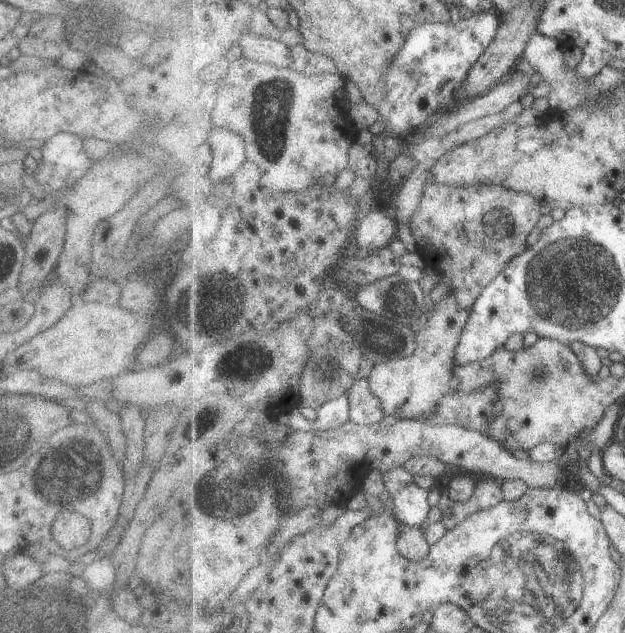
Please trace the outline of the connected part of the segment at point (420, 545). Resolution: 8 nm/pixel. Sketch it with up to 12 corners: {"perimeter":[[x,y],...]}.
{"perimeter":[[401,518],[398,547],[407,560],[421,562],[432,545],[424,529]]}

